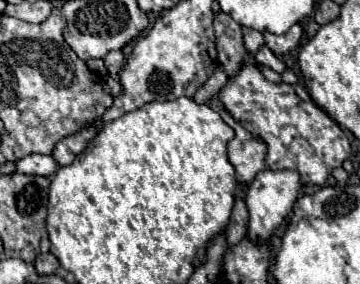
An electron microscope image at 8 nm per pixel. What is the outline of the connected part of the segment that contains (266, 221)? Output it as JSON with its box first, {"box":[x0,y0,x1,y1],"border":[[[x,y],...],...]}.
{"box":[245,170,301,242],"border":[[[263,170],[263,172],[259,172],[255,176],[255,180],[249,184],[249,190],[247,190],[247,196],[245,196],[245,204],[247,204],[247,210],[249,210],[247,238],[251,242],[267,242],[269,236],[277,230],[277,226],[285,220],[285,216],[293,208],[299,190],[301,190],[299,174],[295,174],[293,170],[281,170],[281,172]]]}

